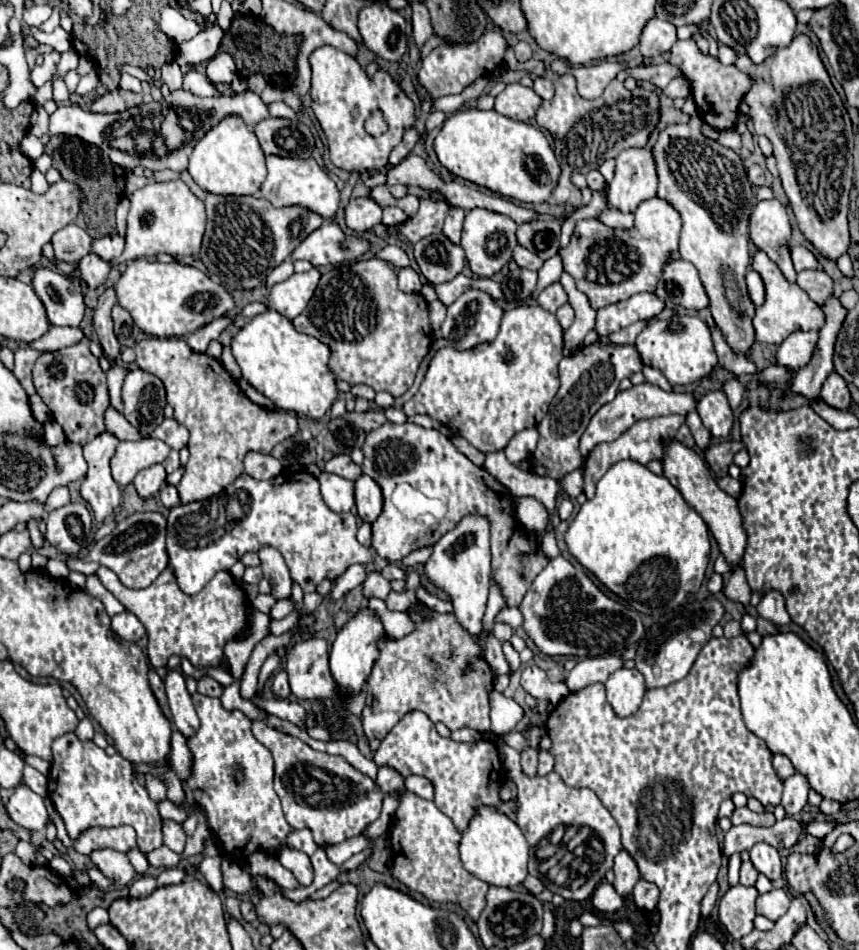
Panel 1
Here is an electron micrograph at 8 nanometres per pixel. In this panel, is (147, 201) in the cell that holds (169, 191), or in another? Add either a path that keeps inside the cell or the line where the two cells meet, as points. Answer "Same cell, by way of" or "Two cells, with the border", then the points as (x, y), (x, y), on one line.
Same cell, by way of (158, 198)

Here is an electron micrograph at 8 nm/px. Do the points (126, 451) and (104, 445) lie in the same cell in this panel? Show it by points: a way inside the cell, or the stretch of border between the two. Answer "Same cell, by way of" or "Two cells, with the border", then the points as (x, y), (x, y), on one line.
Two cells, with the border (120, 441), (116, 447), (115, 454), (111, 458), (110, 467), (113, 480), (121, 488)

